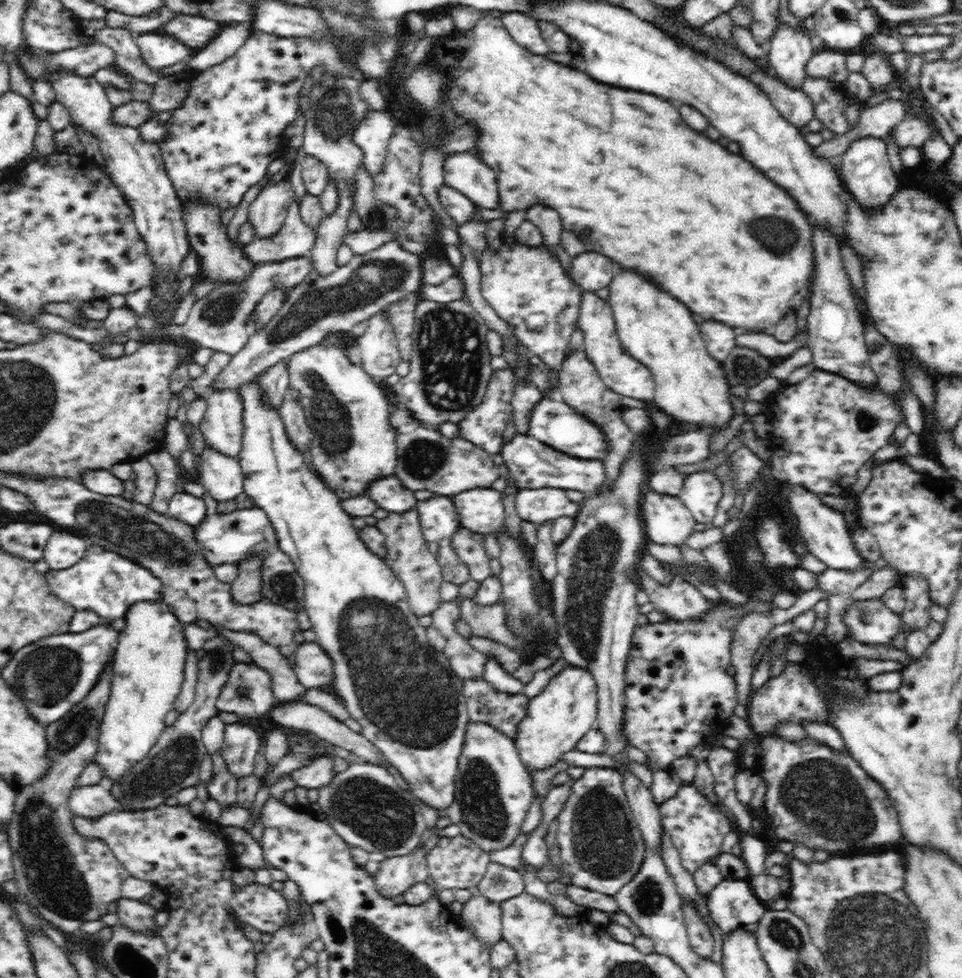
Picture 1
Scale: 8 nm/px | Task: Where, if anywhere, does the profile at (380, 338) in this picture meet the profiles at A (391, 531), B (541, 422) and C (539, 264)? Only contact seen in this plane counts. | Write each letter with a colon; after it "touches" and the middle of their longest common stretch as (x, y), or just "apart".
A: apart
B: apart
C: apart

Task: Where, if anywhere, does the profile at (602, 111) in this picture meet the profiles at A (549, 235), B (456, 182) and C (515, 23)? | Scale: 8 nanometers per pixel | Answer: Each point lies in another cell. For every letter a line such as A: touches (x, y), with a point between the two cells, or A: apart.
A: touches (551, 209)
B: touches (495, 176)
C: touches (516, 42)

